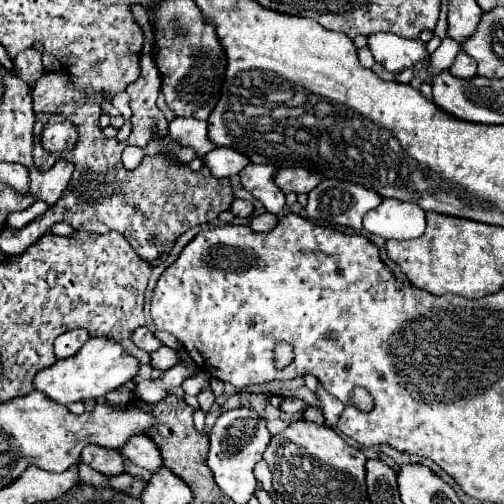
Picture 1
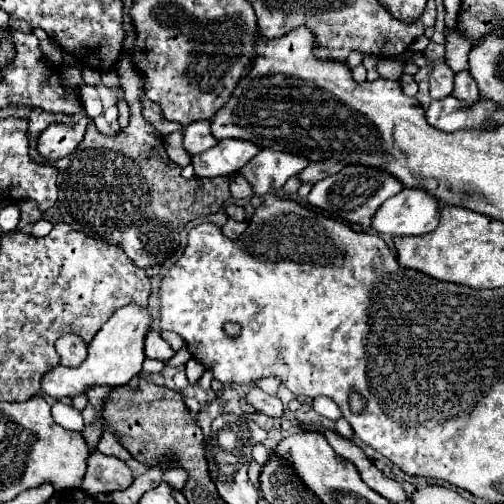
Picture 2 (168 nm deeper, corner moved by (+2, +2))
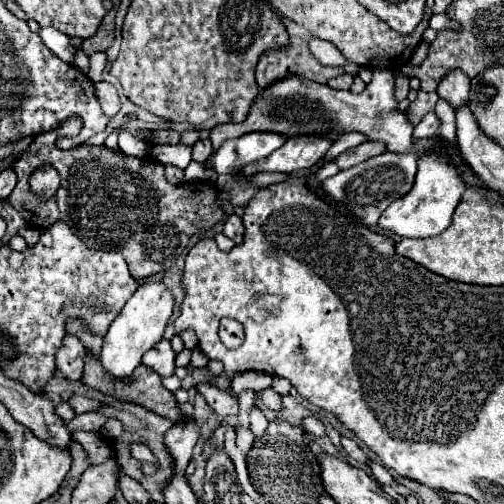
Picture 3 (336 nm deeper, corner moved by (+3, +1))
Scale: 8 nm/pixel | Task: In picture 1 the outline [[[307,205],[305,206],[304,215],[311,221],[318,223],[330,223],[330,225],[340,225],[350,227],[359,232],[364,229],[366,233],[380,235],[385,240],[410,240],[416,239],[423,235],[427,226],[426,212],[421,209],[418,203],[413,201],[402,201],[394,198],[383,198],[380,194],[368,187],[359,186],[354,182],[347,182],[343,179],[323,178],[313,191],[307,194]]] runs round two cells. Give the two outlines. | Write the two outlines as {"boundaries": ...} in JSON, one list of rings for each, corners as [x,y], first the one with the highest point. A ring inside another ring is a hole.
{"boundaries":[[[[323,178],[313,191],[307,194],[307,205],[305,206],[304,215],[311,221],[318,223],[330,223],[330,225],[340,225],[350,227],[359,232],[363,229],[363,218],[366,213],[379,207],[384,201],[380,194],[368,187],[359,186],[354,182],[347,182],[343,179]]],[[[384,198],[382,204],[363,218],[366,233],[385,240],[410,240],[423,235],[427,226],[426,212],[418,203]]]]}

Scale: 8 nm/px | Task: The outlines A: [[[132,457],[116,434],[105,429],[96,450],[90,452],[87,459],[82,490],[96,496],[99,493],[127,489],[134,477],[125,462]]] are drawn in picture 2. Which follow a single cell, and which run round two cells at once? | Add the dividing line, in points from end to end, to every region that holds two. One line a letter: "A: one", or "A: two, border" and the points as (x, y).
A: two, border (96, 450), (111, 455), (125, 461)

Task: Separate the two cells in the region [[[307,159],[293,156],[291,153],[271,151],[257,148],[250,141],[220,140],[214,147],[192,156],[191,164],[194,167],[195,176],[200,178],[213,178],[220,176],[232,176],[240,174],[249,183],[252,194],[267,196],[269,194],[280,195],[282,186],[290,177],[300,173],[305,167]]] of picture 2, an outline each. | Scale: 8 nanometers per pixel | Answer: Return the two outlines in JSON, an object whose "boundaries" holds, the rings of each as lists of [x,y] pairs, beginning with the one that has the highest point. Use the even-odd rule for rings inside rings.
{"boundaries":[[[[220,140],[214,147],[192,156],[191,164],[195,176],[213,178],[239,174],[240,169],[248,164],[260,151],[250,141]]],[[[262,149],[239,174],[249,183],[253,195],[280,195],[284,183],[300,173],[306,163],[307,159],[291,153]]]]}

